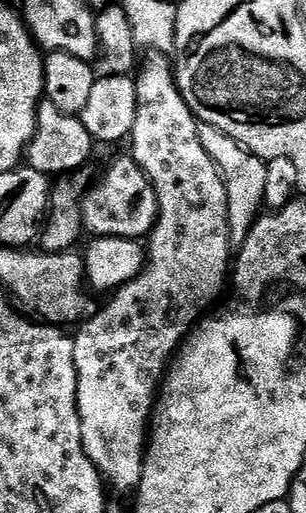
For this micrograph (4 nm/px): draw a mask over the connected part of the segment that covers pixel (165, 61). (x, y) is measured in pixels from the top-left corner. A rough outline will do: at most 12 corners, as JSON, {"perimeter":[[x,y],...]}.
{"perimeter":[[172,60],[135,79],[159,219],[74,336],[82,450],[134,492],[175,352],[233,263]]}

